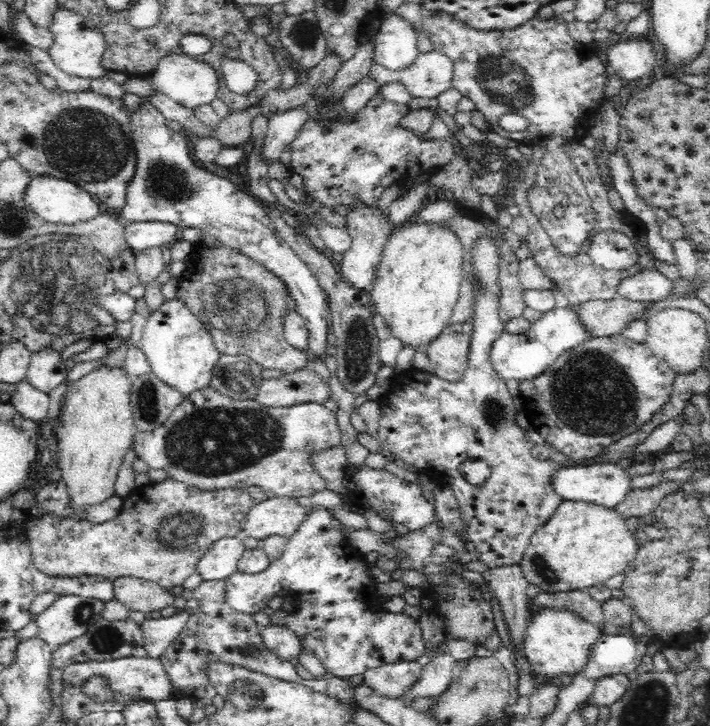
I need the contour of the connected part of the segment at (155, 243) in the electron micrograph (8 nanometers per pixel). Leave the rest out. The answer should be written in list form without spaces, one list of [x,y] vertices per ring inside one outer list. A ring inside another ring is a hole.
[[[154,221],[128,222],[125,229],[127,246],[135,252],[172,244],[179,234],[178,226]]]

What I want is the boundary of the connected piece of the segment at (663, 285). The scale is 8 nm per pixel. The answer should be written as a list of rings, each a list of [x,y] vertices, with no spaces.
[[[642,270],[621,280],[618,296],[634,302],[657,302],[670,296],[674,281],[658,270]]]

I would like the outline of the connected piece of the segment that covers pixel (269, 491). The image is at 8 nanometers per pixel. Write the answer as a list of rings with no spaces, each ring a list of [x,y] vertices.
[[[212,387],[202,388],[186,396],[174,408],[168,420],[149,432],[137,432],[132,446],[137,458],[149,468],[165,471],[170,479],[186,486],[206,491],[226,488],[262,488],[268,498],[292,498],[314,496],[326,489],[326,480],[315,470],[311,461],[313,453],[321,452],[341,444],[341,434],[336,412],[320,403],[297,404],[293,407],[269,407],[255,398],[236,400],[220,394]]]

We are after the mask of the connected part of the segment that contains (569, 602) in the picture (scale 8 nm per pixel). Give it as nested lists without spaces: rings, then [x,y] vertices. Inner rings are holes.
[[[585,590],[564,591],[564,592],[544,592],[529,599],[532,610],[540,608],[564,608],[580,615],[587,623],[603,628],[606,619],[603,615],[602,605],[588,594]]]

